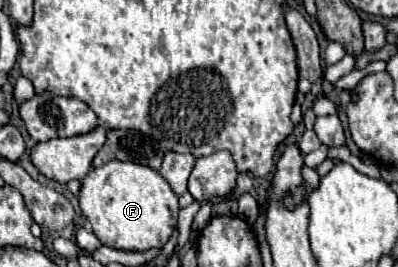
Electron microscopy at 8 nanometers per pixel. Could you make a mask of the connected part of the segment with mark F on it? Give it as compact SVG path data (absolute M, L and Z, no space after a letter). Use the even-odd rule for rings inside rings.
M109 161L93 167L81 181L79 207L103 245L125 251L163 247L177 225L179 213L177 195L169 183L157 171L133 161Z

